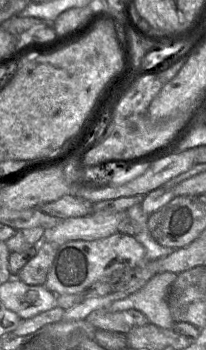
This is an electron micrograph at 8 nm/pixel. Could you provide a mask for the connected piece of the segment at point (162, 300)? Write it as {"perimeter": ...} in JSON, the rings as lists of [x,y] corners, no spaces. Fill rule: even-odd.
{"perimeter":[[[173,272],[158,273],[138,291],[90,313],[85,320],[90,323],[91,319],[103,316],[108,312],[136,309],[147,317],[149,323],[161,329],[167,329],[174,323],[168,304],[168,293],[177,276],[178,274]]]}

